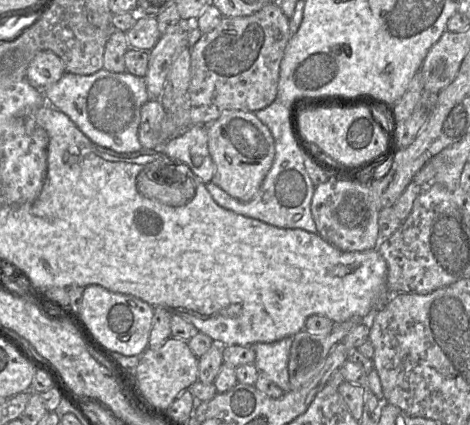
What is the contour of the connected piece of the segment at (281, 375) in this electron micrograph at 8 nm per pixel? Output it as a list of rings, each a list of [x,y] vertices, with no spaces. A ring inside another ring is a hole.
[[[285,337],[271,343],[256,343],[252,347],[255,352],[254,365],[259,372],[280,387],[284,392],[290,391],[288,359],[292,337]]]

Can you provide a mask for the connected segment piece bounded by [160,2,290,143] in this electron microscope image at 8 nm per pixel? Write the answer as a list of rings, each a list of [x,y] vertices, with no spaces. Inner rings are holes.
[[[273,2],[249,16],[223,17],[219,25],[202,34],[198,42],[190,48],[189,87],[183,103],[174,105],[165,112],[160,126],[160,143],[166,143],[196,125],[212,123],[225,111],[256,112],[269,106],[277,98],[280,64],[289,40],[289,18]]]

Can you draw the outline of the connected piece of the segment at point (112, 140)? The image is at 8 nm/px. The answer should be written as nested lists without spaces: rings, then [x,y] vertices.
[[[103,68],[91,75],[65,72],[60,80],[41,90],[47,104],[65,114],[94,144],[117,153],[135,153],[142,148],[138,139],[140,110],[150,99],[144,77]]]

